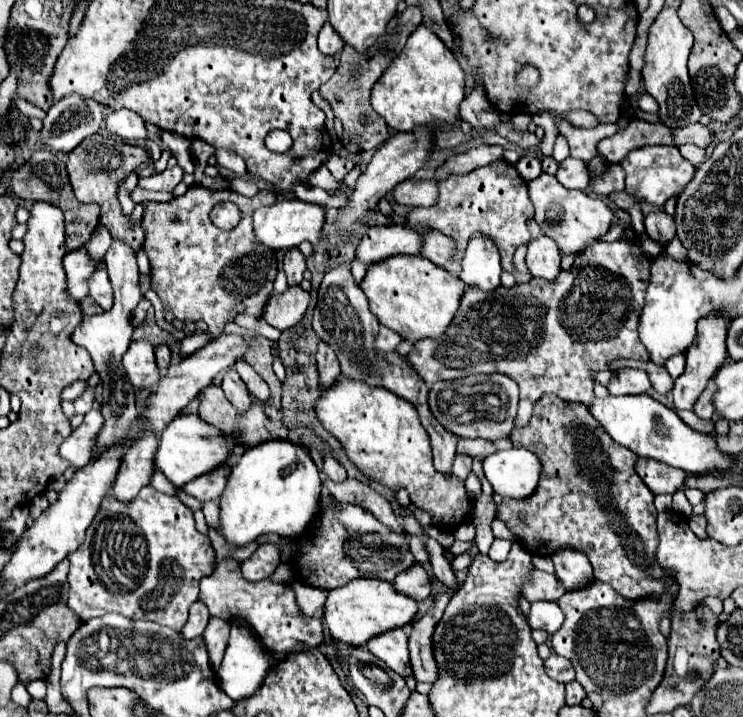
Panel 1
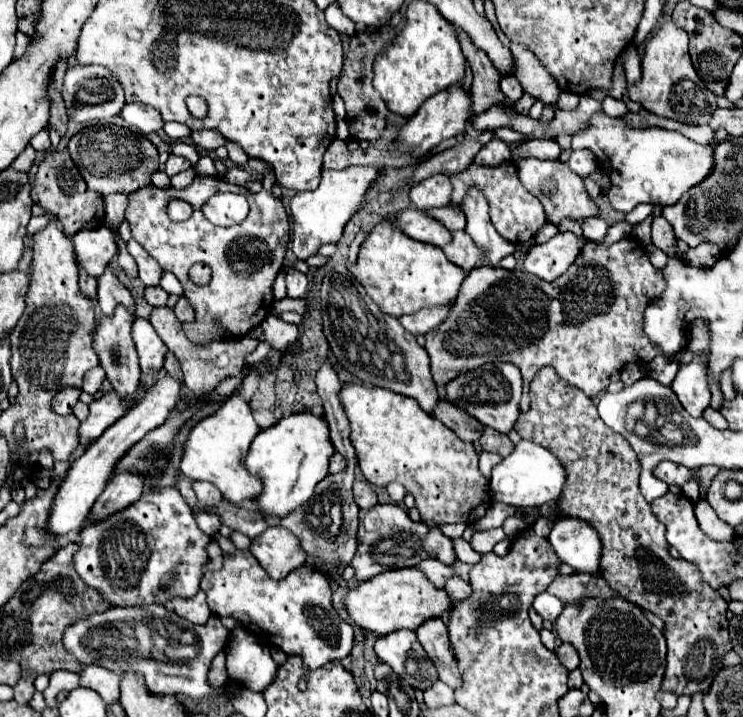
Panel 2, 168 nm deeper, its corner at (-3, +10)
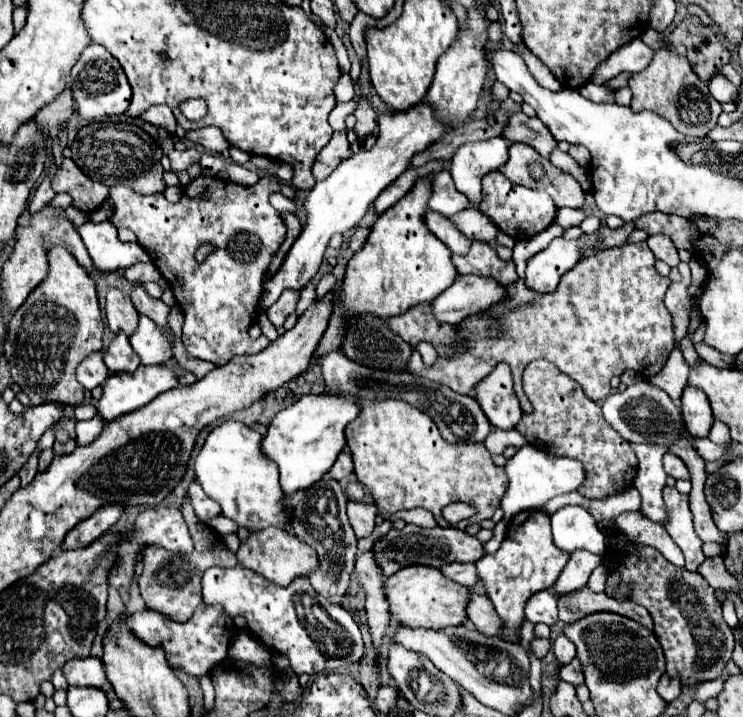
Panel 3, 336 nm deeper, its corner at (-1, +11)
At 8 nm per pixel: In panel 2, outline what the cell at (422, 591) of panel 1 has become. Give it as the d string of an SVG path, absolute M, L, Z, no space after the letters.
M435 559L421 561L421 563L419 563L419 569L421 569L421 571L427 575L427 579L429 579L435 587L439 587L439 589L445 585L445 581L447 581L449 577L455 575L455 569L453 569L453 567L445 565L445 563L441 563L441 561L435 561Z

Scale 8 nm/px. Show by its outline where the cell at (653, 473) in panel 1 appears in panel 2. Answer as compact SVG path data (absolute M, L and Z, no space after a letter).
M661 461L661 465L655 469L655 477L669 485L683 485L691 479L691 471L683 465L673 465L673 461Z

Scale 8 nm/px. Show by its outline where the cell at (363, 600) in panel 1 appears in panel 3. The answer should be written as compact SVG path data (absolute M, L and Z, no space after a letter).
M407 566L385 578L385 596L389 602L389 616L393 622L409 628L447 628L459 626L465 620L469 588L447 580L437 568Z

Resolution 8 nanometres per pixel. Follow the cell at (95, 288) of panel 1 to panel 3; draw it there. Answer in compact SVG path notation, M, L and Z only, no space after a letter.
M111 288L107 292L107 304L105 304L105 316L111 332L123 330L125 334L131 334L135 330L139 312L135 310L131 298L123 294L119 288Z

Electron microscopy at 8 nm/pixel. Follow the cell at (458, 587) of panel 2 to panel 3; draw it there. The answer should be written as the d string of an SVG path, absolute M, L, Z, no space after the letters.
M475 592L469 594L467 618L475 624L475 628L485 636L499 636L499 616L495 616L495 608L487 596L479 596Z

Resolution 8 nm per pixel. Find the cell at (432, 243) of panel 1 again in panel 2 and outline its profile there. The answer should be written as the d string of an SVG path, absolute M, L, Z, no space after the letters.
M455 231L453 241L443 247L443 253L451 263L459 265L463 271L471 271L483 263L481 249L477 249L475 241L465 231Z

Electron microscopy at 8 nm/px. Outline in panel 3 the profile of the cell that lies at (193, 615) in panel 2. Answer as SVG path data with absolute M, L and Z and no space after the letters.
M183 502L183 518L195 542L195 552L191 556L179 556L175 552L163 552L163 548L147 548L147 552L143 552L143 572L139 576L139 588L147 608L155 608L157 612L163 612L165 616L179 622L191 620L195 608L203 602L201 596L203 572L211 566L233 566L237 562L235 554L223 544L221 536L195 516L189 502Z

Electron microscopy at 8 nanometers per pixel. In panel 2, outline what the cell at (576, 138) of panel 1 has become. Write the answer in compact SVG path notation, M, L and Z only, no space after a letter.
M607 97L607 99L603 101L603 111L605 111L607 115L611 115L611 117L623 117L623 115L627 113L627 105L625 105L623 101L617 101L617 99Z

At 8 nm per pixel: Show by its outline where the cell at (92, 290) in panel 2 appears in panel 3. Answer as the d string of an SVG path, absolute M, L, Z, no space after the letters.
M43 208L31 216L27 226L17 228L17 242L13 246L13 254L1 270L1 292L9 312L15 312L25 302L29 292L47 276L47 250L53 246L65 246L69 252L73 252L75 260L87 270L87 274L93 272L93 262L85 250L81 236L77 234L75 226L63 216L65 214L61 208Z

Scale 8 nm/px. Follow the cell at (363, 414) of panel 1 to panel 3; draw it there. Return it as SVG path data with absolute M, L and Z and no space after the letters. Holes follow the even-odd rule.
M359 400L357 404L359 416L347 424L345 436L353 456L355 476L371 490L379 514L389 518L399 510L425 508L433 512L439 526L453 526L459 530L493 516L507 488L507 476L503 468L493 464L491 454L483 444L445 442L435 422L425 412L419 412L403 400ZM451 502L465 502L473 506L477 514L459 524L449 524L443 520L441 510Z

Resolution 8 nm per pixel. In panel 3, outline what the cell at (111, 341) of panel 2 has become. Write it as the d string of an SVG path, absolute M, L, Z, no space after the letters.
M117 332L105 350L105 366L111 374L135 372L139 368L139 356L135 356L125 332Z

